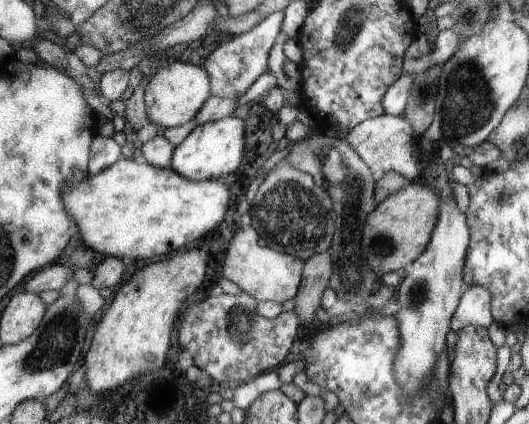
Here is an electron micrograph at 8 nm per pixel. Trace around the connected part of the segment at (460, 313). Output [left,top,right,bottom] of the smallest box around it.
[450,284,494,332]

